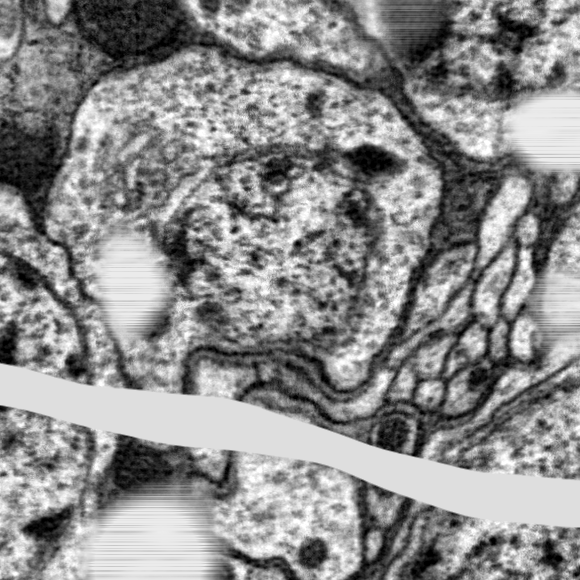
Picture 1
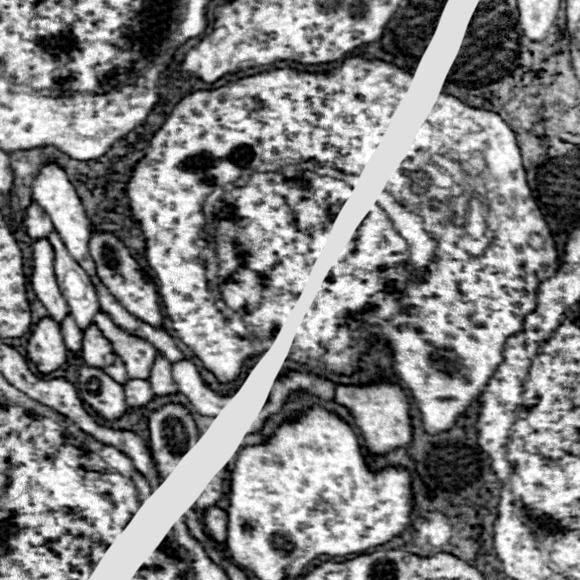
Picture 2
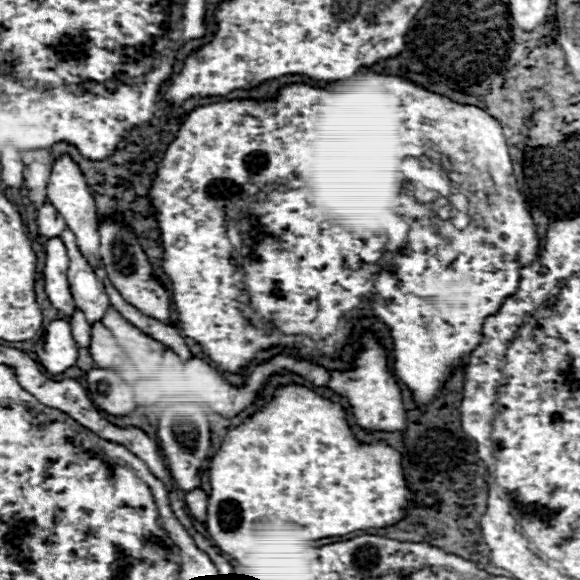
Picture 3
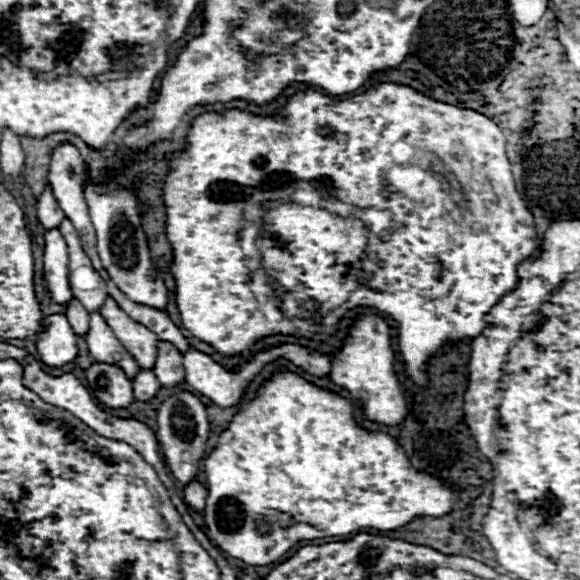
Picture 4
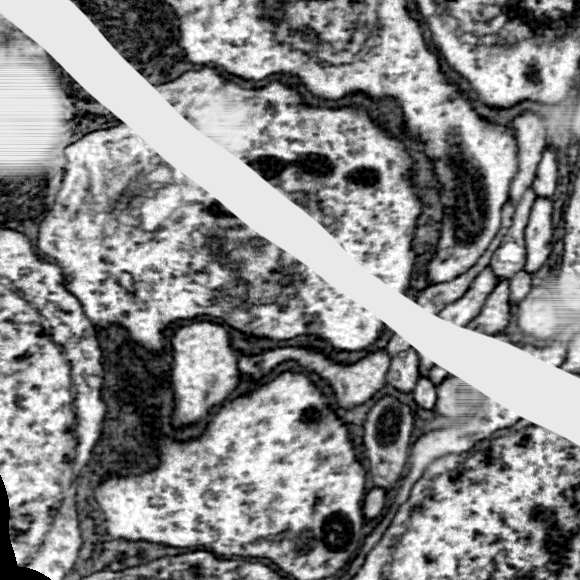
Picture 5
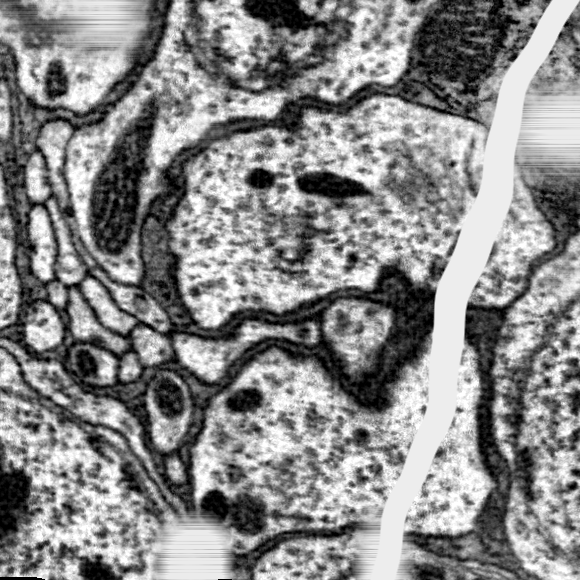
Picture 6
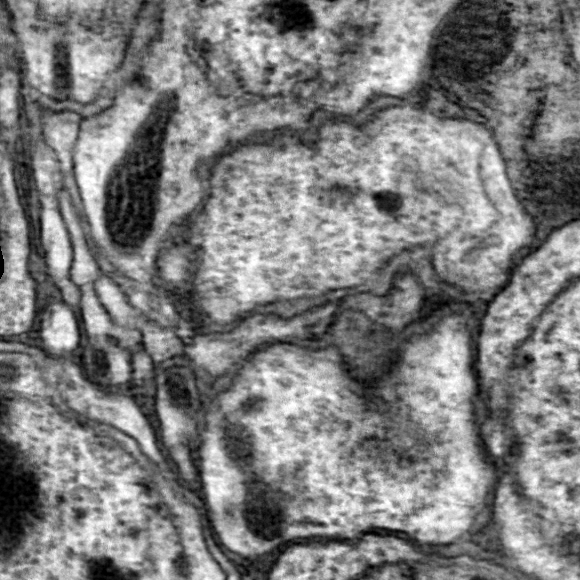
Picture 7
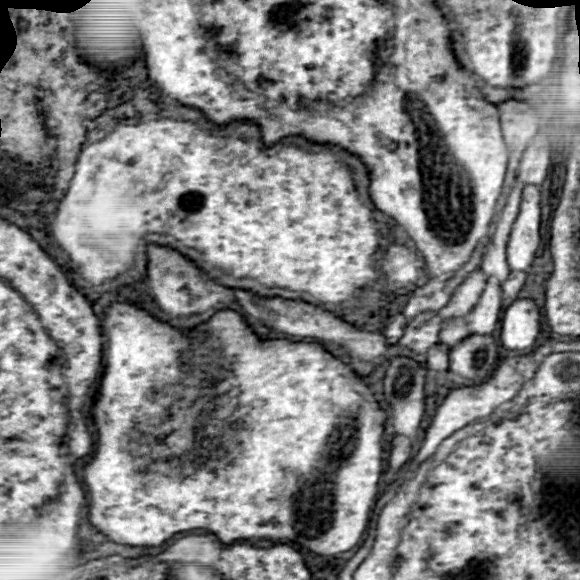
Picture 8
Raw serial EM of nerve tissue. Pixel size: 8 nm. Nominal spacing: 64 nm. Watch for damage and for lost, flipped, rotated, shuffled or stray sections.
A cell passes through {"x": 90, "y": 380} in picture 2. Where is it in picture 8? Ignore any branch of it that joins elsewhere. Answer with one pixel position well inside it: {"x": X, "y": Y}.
{"x": 470, "y": 358}

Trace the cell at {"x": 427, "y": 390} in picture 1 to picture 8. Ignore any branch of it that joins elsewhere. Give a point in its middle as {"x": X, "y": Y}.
{"x": 437, "y": 357}

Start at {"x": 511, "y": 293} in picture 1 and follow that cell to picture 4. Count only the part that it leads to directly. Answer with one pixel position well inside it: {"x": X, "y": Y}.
{"x": 56, "y": 253}

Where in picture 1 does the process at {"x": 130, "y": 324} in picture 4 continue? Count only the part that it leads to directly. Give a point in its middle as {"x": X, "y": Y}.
{"x": 428, "y": 364}

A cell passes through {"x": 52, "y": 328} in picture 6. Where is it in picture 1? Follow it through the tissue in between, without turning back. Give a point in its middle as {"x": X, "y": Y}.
{"x": 526, "y": 337}

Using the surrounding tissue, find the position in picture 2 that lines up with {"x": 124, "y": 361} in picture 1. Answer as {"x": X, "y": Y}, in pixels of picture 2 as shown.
{"x": 479, "y": 400}

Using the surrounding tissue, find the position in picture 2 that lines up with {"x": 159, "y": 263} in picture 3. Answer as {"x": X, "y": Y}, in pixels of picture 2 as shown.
{"x": 146, "y": 255}

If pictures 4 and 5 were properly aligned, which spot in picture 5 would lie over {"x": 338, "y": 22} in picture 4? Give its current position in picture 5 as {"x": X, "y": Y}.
{"x": 254, "y": 4}

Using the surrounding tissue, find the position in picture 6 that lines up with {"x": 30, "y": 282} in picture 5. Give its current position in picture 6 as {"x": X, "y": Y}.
{"x": 564, "y": 285}

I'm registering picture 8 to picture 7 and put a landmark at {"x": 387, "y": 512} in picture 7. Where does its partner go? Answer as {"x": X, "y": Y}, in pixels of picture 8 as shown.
{"x": 192, "y": 512}

